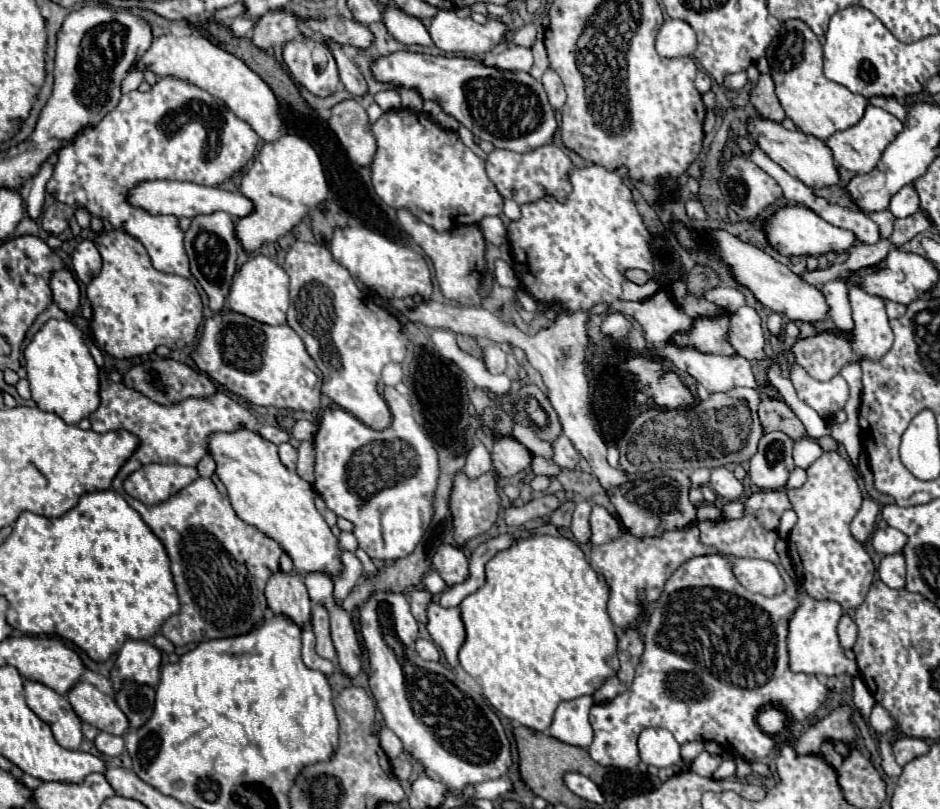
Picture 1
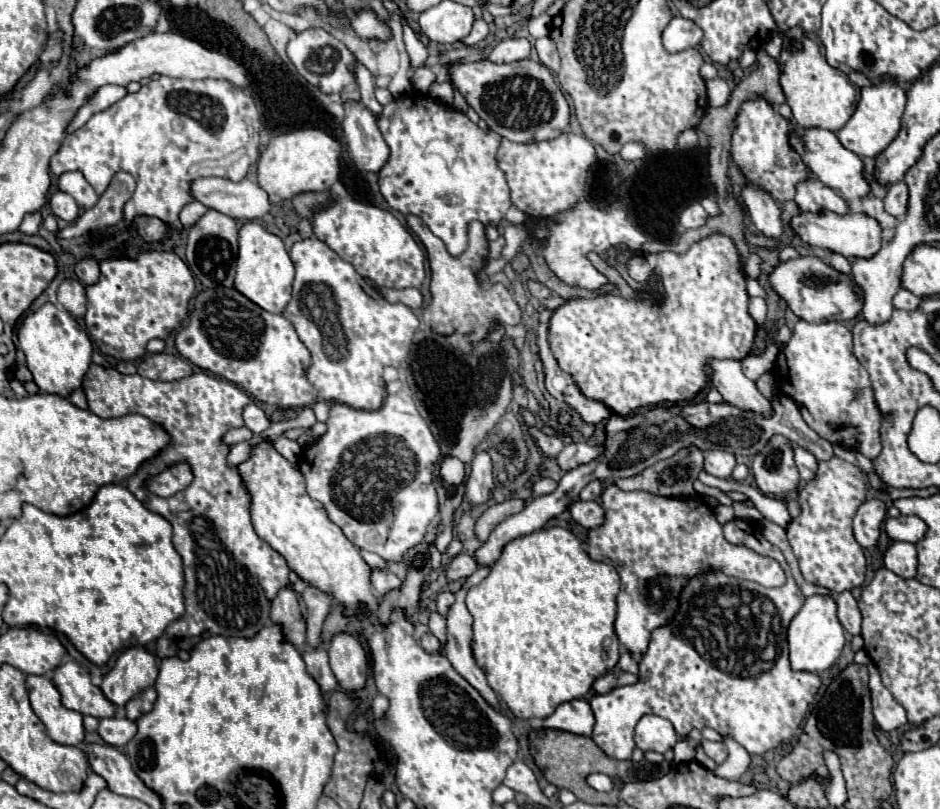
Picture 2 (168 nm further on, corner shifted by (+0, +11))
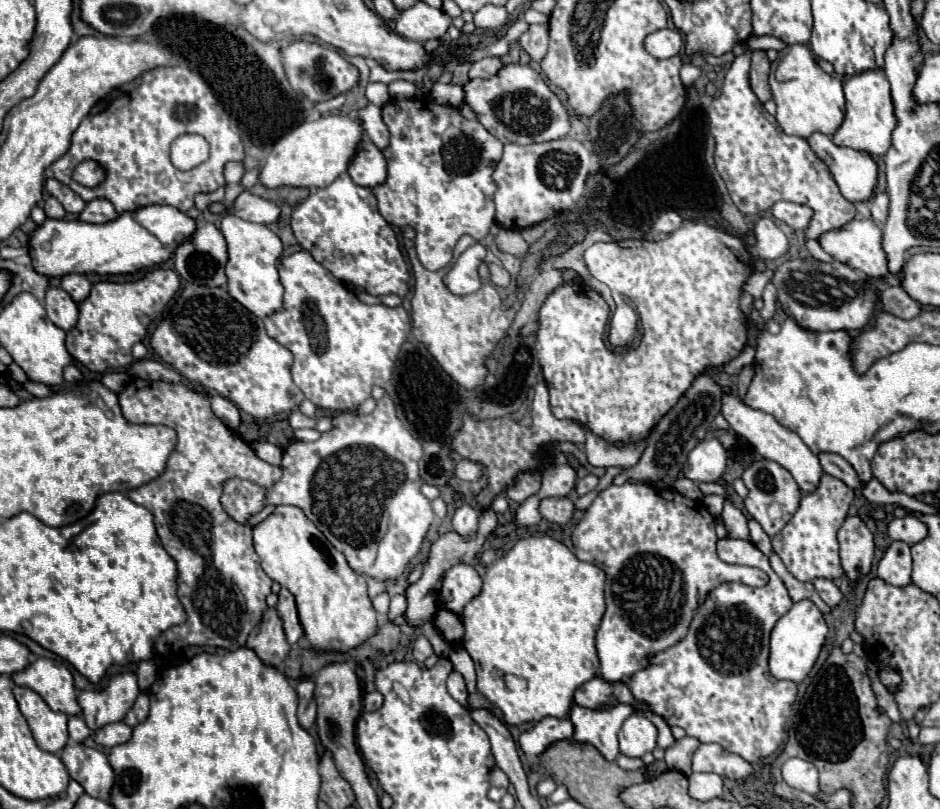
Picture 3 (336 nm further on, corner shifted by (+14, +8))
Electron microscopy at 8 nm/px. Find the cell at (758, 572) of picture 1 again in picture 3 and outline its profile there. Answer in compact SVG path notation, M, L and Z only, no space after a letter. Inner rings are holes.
M642 483L610 485L598 493L584 517L572 531L574 553L580 561L594 563L606 573L606 613L598 627L596 649L600 677L608 683L628 683L628 679L648 667L648 659L684 639L688 623L708 593L722 583L744 583L762 587L768 575L756 567L724 563L716 553L716 519L708 509L672 489L656 489Z

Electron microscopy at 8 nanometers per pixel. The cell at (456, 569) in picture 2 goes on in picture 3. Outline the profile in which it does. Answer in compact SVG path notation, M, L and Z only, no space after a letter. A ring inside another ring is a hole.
M458 563L444 575L444 583L440 589L442 605L460 615L464 605L480 593L480 587L482 587L480 573L472 565Z

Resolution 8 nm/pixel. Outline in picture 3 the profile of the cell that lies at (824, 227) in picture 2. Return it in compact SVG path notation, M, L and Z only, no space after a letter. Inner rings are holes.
M852 219L842 229L824 233L820 237L820 245L834 259L838 259L840 263L850 265L856 271L862 271L870 279L880 279L880 281L884 281L888 285L900 285L902 283L902 277L904 277L902 271L898 271L898 273L888 271L888 259L886 259L884 249L882 249L882 229L872 219Z

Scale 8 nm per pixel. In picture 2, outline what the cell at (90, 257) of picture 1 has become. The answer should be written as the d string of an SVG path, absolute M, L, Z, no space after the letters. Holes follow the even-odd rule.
M86 256L86 258L82 258L82 260L76 264L74 272L76 272L76 276L80 278L80 282L82 282L84 286L94 284L94 282L98 280L98 276L100 276L98 260L96 260L96 258L92 258L92 256Z

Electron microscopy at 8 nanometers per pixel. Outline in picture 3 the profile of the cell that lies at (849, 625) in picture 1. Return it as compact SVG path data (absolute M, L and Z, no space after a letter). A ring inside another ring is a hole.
M814 579L812 583L814 583L816 591L820 593L820 597L824 599L824 603L828 603L832 609L842 601L842 593L834 585L834 581L830 581L830 579Z

